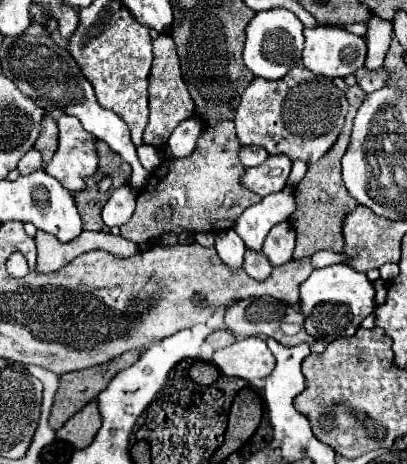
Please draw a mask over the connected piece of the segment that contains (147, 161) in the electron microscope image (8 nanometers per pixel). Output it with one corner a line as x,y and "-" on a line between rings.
143,143
143,145
137,149
137,153
139,153
139,159
141,159
141,165
143,165
147,171
153,171
153,169
161,163
161,159
163,159
161,149
157,149
157,147
153,147
153,145
147,145
147,143

